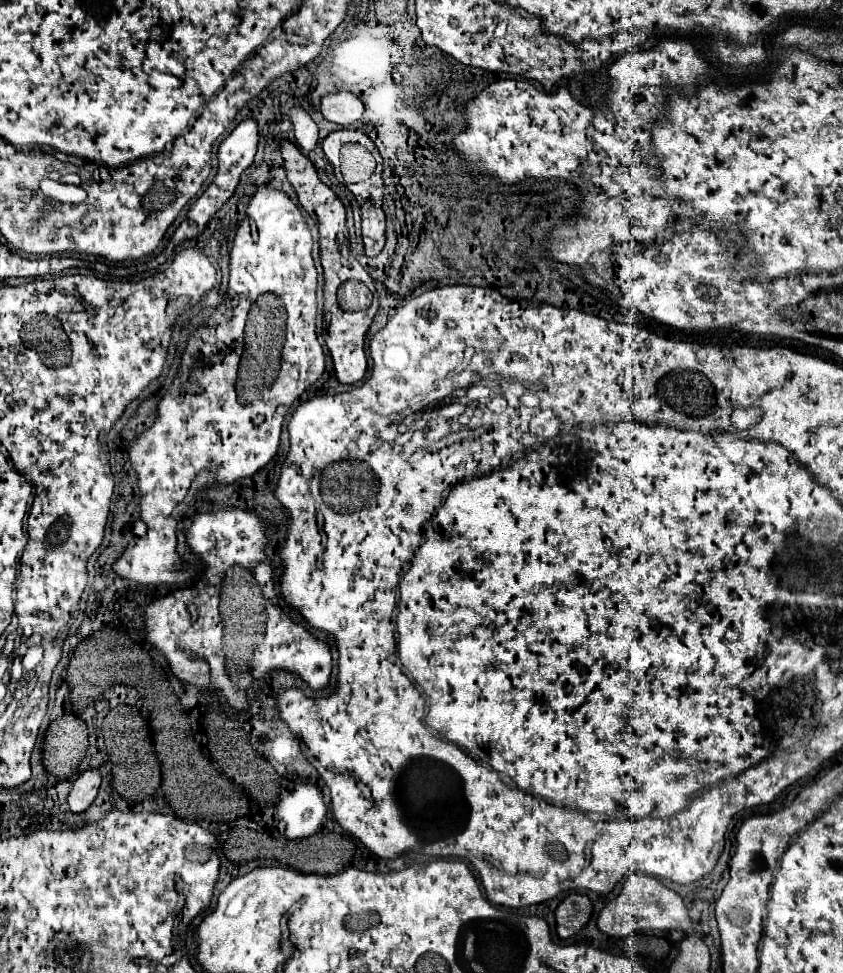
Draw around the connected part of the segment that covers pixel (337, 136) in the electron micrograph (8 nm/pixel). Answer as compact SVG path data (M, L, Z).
M336 130L336 132L330 132L330 134L324 138L324 142L322 142L322 150L324 150L326 158L332 162L336 176L340 174L340 172L338 172L338 166L340 166L340 146L342 146L344 142L358 142L358 144L366 146L374 156L378 156L378 150L376 150L374 142L372 142L362 130Z

